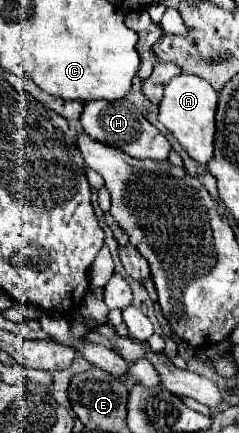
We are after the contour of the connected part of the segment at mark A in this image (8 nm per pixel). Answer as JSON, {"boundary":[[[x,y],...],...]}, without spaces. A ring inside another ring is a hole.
{"boundary":[[[178,75],[164,85],[164,99],[160,101],[158,121],[178,139],[182,149],[198,163],[208,163],[212,159],[212,141],[214,141],[214,115],[216,115],[218,91],[208,85],[208,81],[196,75]]]}

